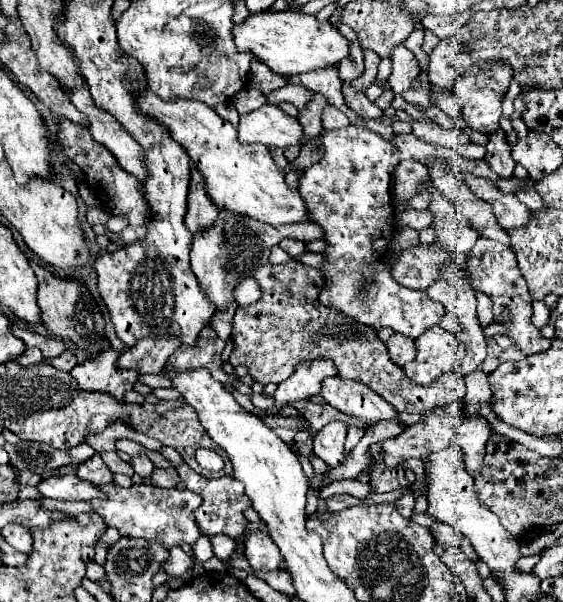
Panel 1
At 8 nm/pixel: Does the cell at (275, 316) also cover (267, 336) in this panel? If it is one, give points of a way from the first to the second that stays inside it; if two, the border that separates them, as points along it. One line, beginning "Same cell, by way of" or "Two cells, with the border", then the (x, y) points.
Same cell, by way of (281, 329)

